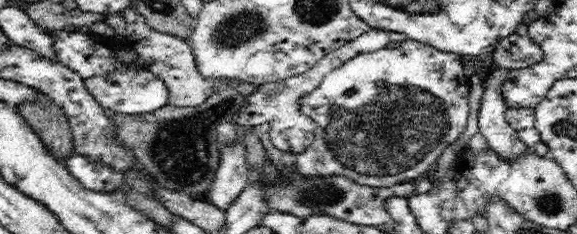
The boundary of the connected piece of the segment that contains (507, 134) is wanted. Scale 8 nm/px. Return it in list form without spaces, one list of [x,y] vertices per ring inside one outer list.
[[[505,67],[491,72],[485,82],[481,110],[478,110],[480,133],[487,139],[490,149],[507,161],[533,151],[521,140],[518,131],[507,122],[505,116],[508,106],[503,99],[501,86],[507,81],[509,72]]]

